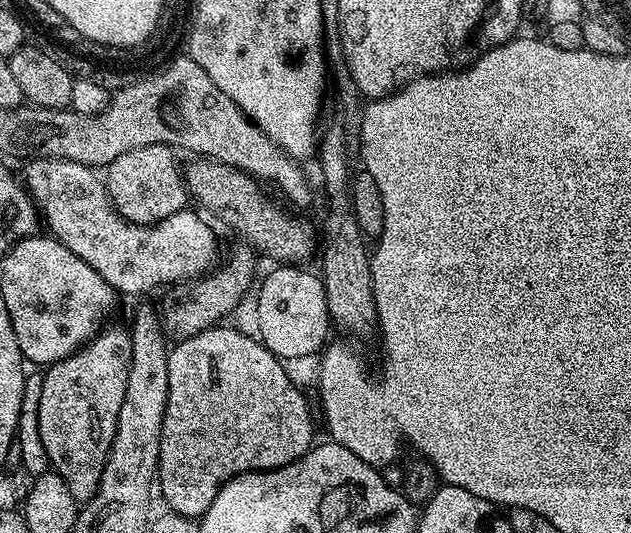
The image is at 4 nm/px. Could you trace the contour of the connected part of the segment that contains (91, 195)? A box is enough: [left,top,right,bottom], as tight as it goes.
[24,156,215,295]

